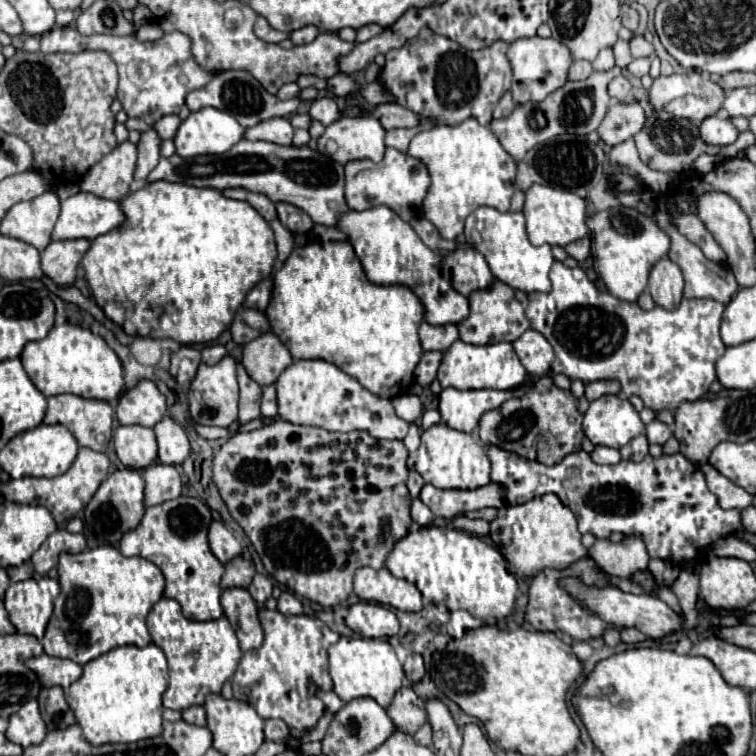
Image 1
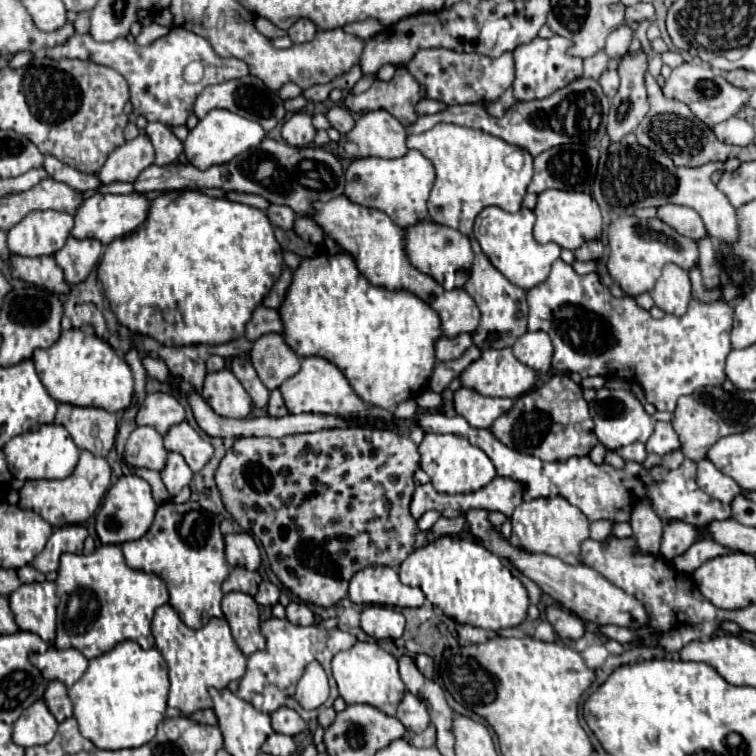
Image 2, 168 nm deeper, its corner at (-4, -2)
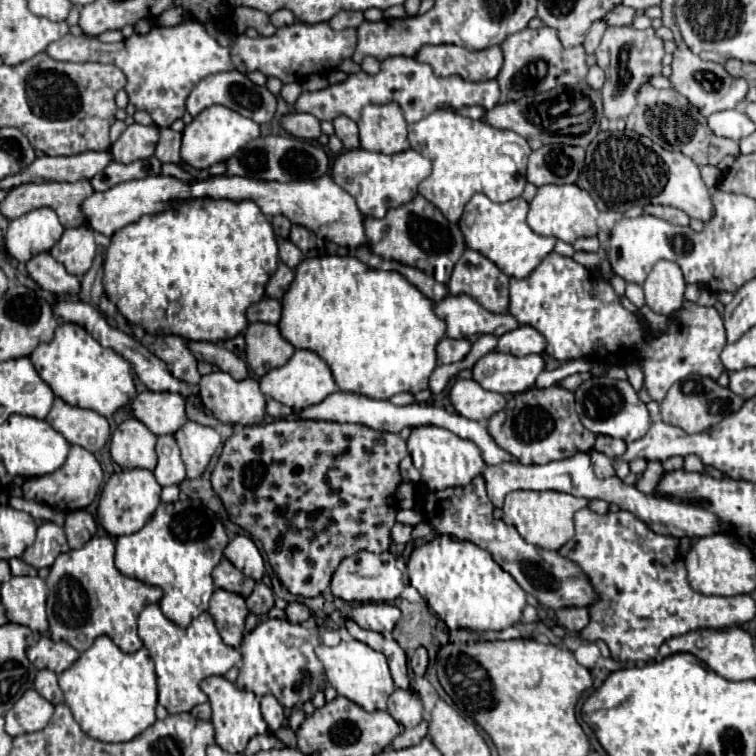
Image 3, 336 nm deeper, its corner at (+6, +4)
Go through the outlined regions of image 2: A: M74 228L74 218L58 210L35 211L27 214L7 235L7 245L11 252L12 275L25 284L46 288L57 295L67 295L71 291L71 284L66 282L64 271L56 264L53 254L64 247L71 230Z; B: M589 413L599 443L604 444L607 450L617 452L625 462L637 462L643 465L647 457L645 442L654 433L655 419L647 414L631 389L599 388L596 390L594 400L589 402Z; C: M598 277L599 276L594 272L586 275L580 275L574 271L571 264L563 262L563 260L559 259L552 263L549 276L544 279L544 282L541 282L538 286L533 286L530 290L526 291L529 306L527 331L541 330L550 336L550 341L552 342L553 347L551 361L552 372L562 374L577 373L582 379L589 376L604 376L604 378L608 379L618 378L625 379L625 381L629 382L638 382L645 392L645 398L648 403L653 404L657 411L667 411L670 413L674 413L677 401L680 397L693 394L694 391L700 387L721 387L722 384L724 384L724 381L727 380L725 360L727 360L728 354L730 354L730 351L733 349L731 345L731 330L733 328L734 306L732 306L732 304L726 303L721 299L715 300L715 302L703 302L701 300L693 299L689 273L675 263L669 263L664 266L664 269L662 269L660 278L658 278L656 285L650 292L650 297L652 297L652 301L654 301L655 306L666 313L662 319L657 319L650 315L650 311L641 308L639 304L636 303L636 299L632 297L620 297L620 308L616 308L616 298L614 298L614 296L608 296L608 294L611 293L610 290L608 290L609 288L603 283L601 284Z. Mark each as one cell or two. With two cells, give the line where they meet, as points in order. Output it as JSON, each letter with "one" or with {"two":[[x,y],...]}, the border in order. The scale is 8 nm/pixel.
{"A":{"two":[[11,255],[31,257],[52,255]]},"B":{"two":[[644,443],[633,441],[612,450]]},"C":{"two":[[693,299],[681,315],[666,314]]}}

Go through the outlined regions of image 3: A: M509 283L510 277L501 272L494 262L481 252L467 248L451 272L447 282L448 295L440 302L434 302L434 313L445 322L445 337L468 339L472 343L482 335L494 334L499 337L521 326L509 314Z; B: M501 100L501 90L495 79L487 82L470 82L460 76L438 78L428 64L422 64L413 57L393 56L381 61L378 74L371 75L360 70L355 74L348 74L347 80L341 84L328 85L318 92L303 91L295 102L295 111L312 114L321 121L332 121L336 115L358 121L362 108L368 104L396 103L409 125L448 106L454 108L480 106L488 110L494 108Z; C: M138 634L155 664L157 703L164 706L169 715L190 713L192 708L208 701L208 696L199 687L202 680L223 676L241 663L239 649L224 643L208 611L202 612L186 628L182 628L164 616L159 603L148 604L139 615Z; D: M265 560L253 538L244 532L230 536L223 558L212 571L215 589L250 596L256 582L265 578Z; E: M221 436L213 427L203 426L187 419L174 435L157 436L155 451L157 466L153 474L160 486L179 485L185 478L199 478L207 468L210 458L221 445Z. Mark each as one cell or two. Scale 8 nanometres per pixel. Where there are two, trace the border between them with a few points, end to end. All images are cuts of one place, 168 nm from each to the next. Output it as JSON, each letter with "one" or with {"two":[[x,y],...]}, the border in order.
{"A":{"two":[[449,292],[464,292],[493,313],[508,313]]},"B":"one","C":"one","D":{"two":[[223,557],[240,571],[256,581]]},"E":{"two":[[173,435],[180,450],[180,457],[187,477]]}}

